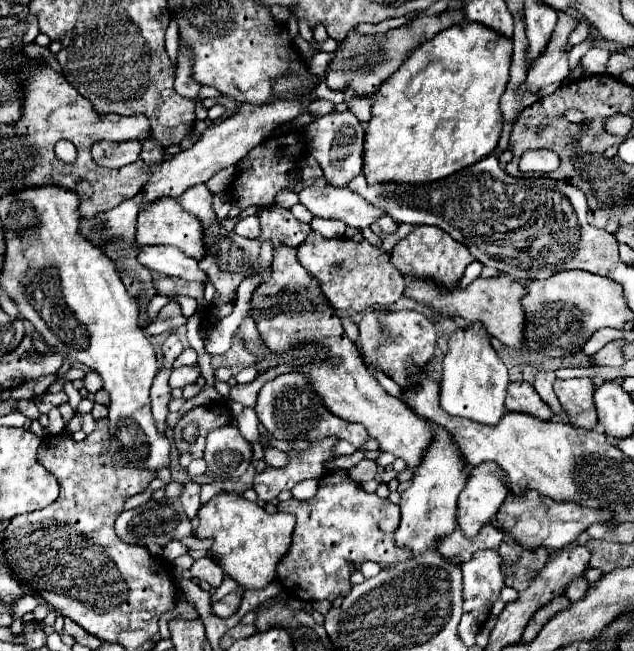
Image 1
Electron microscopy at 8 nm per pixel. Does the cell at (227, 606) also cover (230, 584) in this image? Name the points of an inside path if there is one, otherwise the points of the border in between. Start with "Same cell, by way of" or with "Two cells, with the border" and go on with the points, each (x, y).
Two cells, with the border (211, 602), (219, 601), (220, 599), (222, 599), (222, 597), (225, 597), (226, 595), (229, 595), (230, 593), (237, 591), (239, 589), (239, 586)

